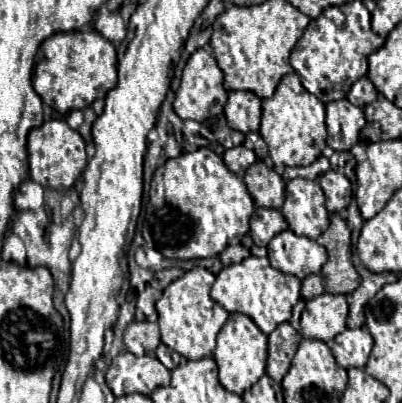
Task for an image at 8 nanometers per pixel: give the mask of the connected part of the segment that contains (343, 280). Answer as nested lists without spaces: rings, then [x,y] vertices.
[[[331,214],[329,228],[317,238],[327,248],[329,260],[323,266],[325,292],[329,294],[351,294],[361,278],[351,262],[351,230],[339,214]]]

